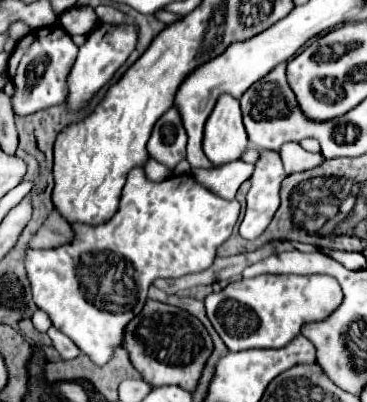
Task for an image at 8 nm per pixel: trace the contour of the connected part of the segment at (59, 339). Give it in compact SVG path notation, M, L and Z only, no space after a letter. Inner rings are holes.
M50 327L50 329L48 329L48 337L52 339L52 343L54 343L54 347L56 347L56 351L60 353L62 359L74 359L74 357L80 355L80 349L78 349L78 347L74 345L74 341L70 341L70 337L66 337L62 331Z

